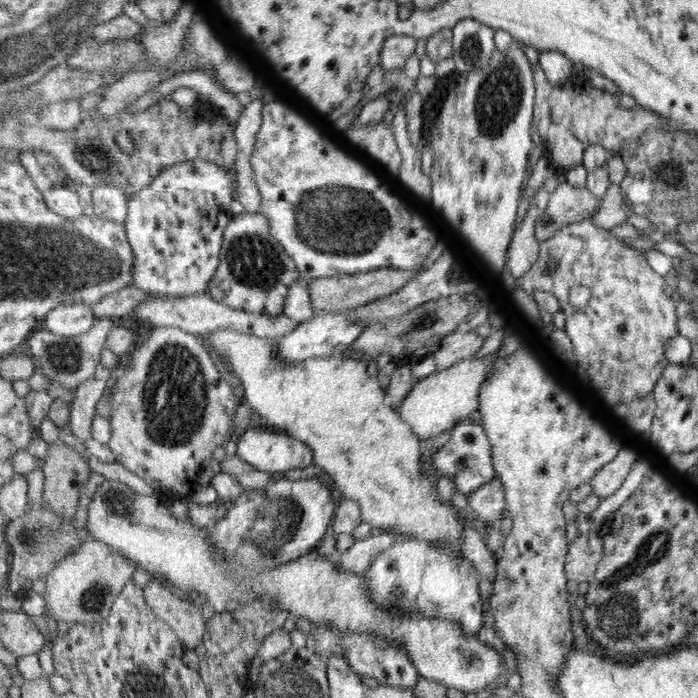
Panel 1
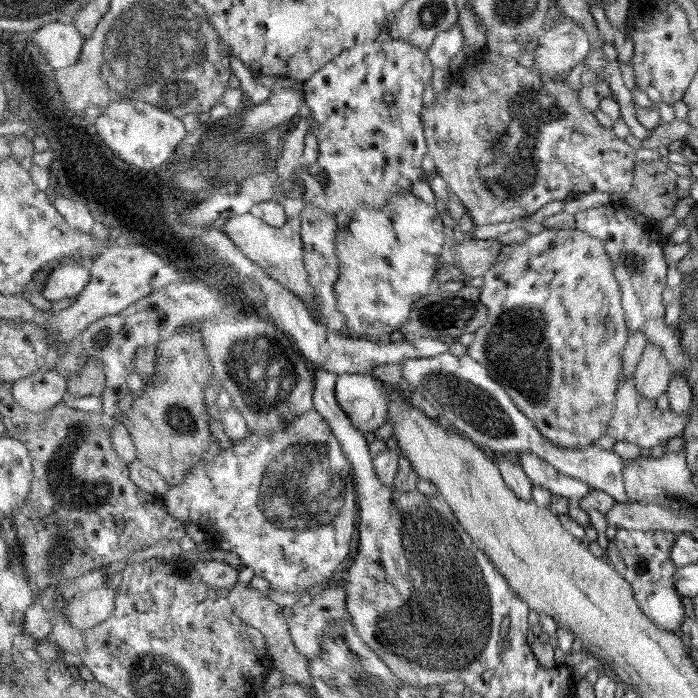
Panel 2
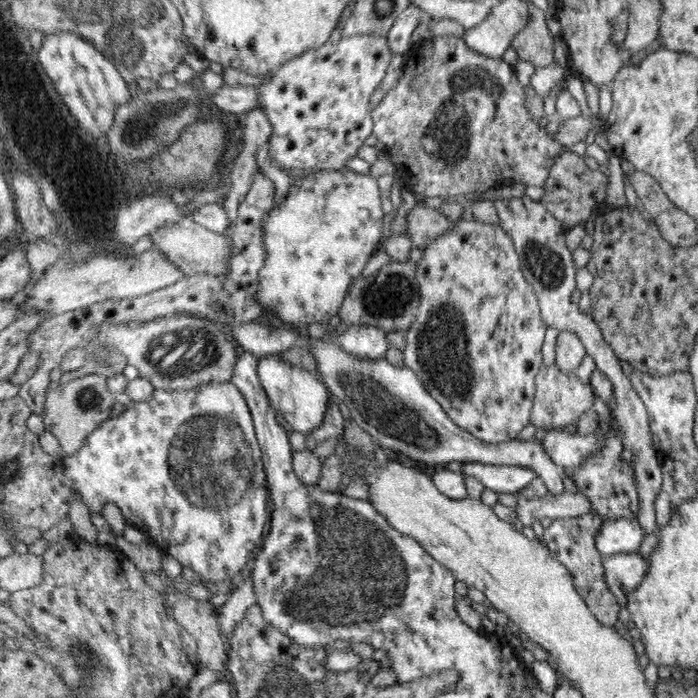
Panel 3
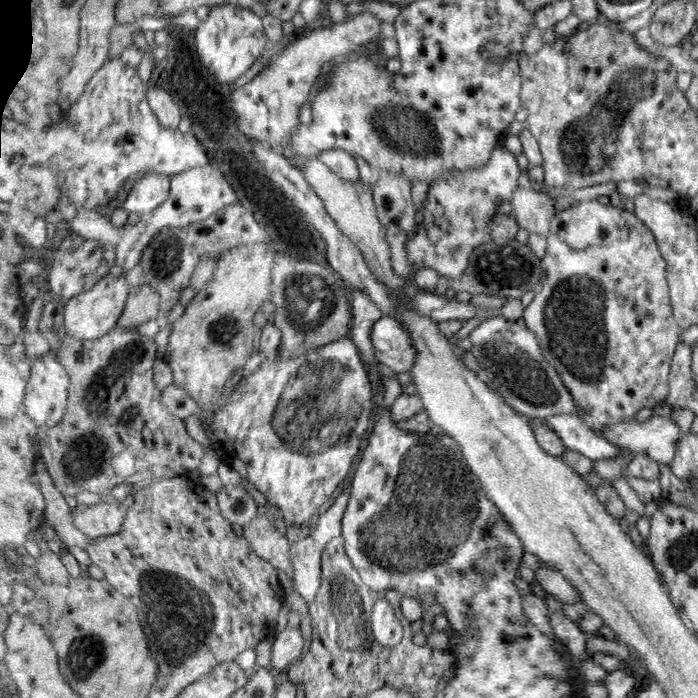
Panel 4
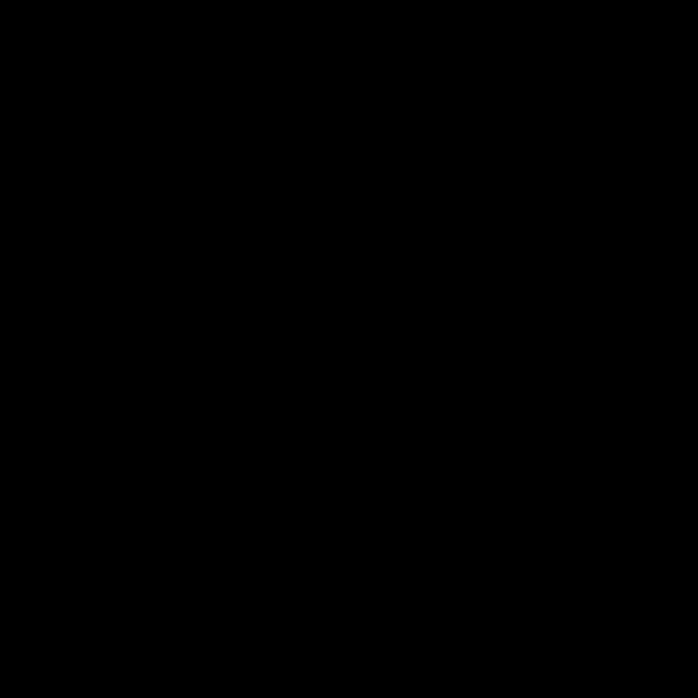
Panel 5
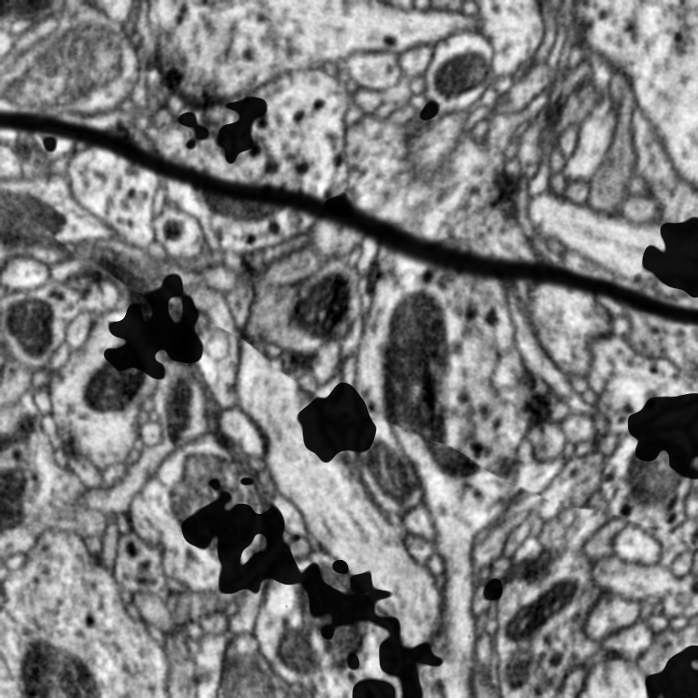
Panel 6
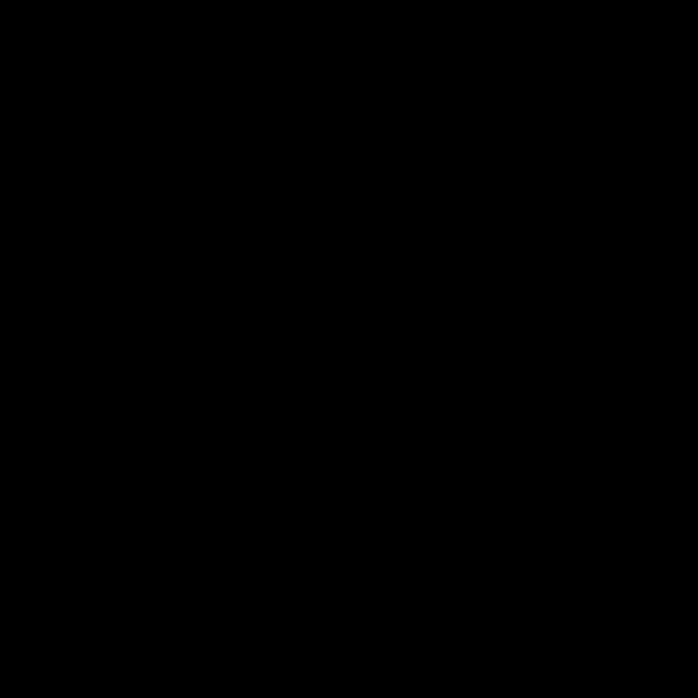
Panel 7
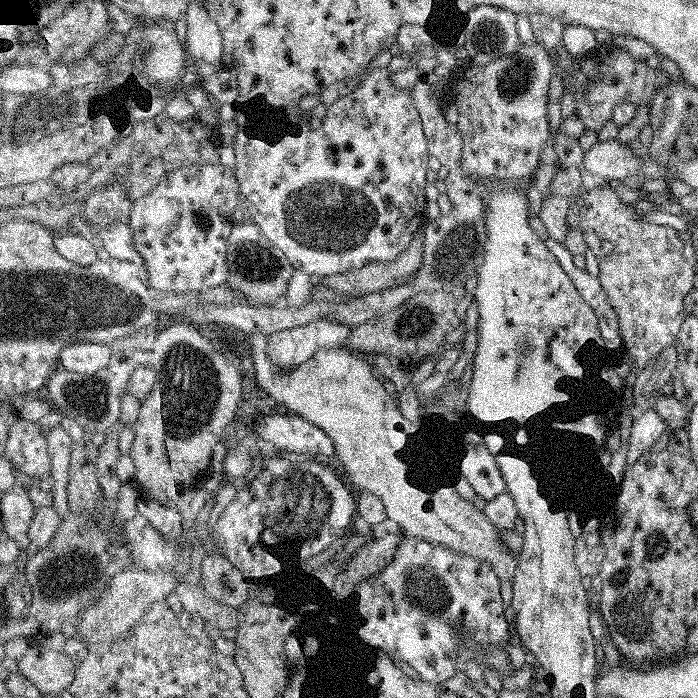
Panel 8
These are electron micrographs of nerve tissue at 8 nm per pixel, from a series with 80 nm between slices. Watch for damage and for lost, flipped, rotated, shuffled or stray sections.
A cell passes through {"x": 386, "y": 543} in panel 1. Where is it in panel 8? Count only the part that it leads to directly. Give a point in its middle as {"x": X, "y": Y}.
{"x": 382, "y": 553}

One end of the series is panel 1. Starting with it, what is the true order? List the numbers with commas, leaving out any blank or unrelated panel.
1, 8, 6, 4, 2, 3

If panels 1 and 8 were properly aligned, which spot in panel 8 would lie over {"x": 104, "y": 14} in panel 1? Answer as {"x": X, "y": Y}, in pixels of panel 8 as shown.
{"x": 105, "y": 36}

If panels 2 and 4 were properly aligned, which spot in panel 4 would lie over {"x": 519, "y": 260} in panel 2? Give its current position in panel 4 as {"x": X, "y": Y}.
{"x": 582, "y": 231}

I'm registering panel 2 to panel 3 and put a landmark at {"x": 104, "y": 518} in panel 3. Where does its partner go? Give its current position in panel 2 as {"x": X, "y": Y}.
{"x": 188, "y": 543}

